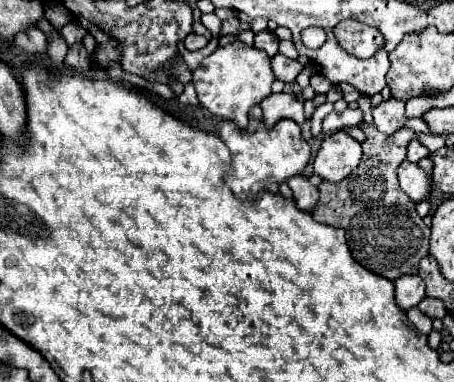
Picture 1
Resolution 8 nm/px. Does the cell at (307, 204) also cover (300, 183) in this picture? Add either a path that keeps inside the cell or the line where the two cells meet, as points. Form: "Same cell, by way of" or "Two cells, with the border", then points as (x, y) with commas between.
Same cell, by way of (307, 193)

